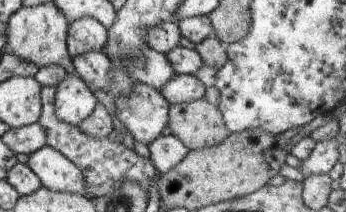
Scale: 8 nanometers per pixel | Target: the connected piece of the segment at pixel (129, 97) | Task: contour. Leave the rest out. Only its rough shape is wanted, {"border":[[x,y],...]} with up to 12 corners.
{"border":[[144,83],[112,98],[115,116],[149,146],[168,126],[169,103]]}

